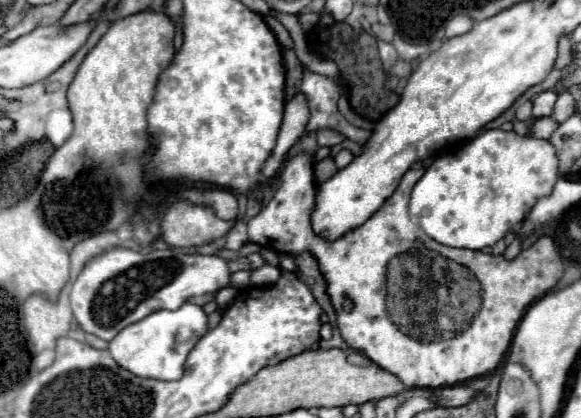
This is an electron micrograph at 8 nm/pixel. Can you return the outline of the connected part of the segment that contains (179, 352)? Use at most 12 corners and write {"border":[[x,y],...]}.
{"border":[[202,306],[158,310],[108,350],[136,376],[180,380],[206,332]]}

